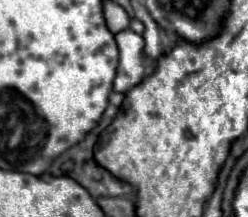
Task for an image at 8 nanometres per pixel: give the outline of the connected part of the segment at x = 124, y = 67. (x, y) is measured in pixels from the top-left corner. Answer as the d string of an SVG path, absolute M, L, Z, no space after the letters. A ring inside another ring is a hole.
M124 29L122 33L116 33L116 43L120 49L120 63L114 79L114 91L124 93L130 87L138 85L144 77L144 67L142 67L144 39L142 35L132 33L130 29Z

